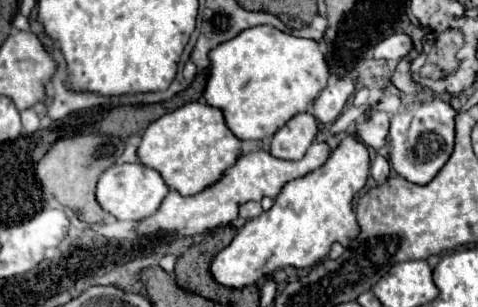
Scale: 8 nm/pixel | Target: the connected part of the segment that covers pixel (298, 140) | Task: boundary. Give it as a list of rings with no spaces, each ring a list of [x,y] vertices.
[[[297,113],[275,135],[271,155],[279,159],[301,159],[319,133],[319,123],[311,113]]]

